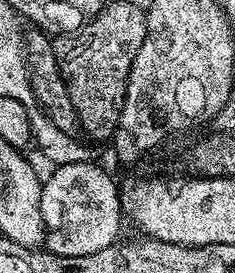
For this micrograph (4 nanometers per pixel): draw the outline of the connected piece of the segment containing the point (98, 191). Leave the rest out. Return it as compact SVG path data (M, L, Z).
M93 161L77 163L76 165L60 165L51 170L50 176L45 176L40 197L40 213L44 228L44 247L51 255L67 255L80 257L91 255L105 247L111 247L119 238L118 230L124 224L122 196L119 184L106 171L101 171Z

